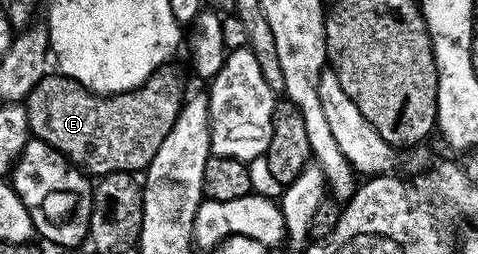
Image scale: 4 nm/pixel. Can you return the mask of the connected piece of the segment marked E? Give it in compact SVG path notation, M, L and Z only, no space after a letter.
M162 66L156 72L149 73L147 82L143 82L139 87L133 88L129 92L117 92L113 96L102 96L95 92L90 92L79 82L75 82L71 78L67 78L64 74L47 74L35 86L35 90L31 90L31 94L26 96L23 103L25 105L25 113L27 114L27 122L29 123L29 131L36 139L42 140L54 148L56 152L62 152L69 163L81 169L82 172L93 178L109 176L113 172L128 172L130 174L144 173L148 168L151 158L155 158L155 153L159 151L159 146L163 146L163 138L167 138L167 134L171 134L171 126L175 126L175 118L181 112L181 106L187 99L187 91L185 92L185 84L181 81L181 76L175 69L169 68L173 66Z

